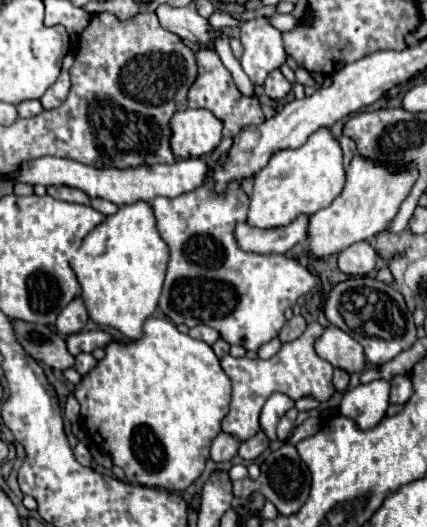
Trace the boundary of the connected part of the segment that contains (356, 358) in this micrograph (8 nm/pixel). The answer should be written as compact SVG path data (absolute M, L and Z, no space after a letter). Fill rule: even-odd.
M327 326L323 334L315 340L315 352L331 366L343 368L349 374L361 372L365 368L363 346L335 326Z

